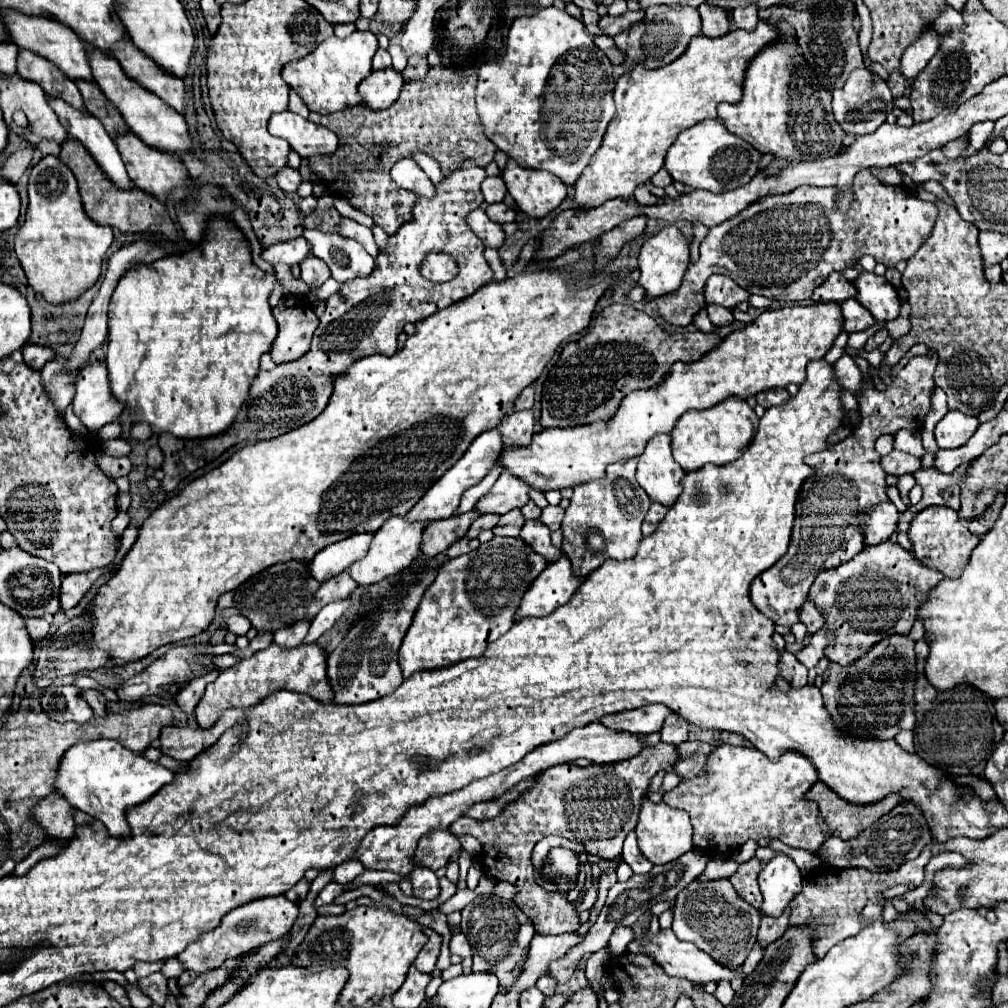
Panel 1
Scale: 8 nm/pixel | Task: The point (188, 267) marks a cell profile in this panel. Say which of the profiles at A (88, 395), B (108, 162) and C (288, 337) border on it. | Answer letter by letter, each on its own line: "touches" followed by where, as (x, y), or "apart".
A: touches (109, 386)
B: apart
C: touches (277, 329)

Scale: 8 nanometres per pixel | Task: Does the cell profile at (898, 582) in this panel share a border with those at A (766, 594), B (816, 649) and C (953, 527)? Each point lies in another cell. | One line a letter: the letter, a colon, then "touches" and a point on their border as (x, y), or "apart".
A: touches (831, 568)
B: touches (829, 642)
C: touches (924, 564)

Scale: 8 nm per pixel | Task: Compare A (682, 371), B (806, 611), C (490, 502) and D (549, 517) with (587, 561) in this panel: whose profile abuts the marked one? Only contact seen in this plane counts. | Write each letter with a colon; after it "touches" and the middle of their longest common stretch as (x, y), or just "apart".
A: touches (605, 471)
B: apart
C: apart
D: touches (562, 518)

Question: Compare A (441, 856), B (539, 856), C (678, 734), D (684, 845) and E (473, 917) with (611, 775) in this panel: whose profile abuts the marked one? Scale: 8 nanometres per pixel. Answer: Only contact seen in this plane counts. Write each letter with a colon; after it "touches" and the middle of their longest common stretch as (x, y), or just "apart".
A: touches (452, 832)
B: touches (558, 836)
C: touches (668, 742)
D: touches (639, 812)
E: touches (525, 914)

